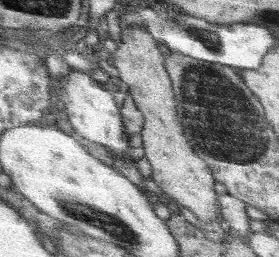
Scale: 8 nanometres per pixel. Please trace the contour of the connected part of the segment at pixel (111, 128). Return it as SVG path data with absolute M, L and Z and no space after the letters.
M70 68L69 74L63 79L63 89L57 99L65 103L65 114L75 131L98 145L108 146L119 158L136 164L138 161L134 161L134 158L126 152L130 147L131 135L124 125L122 108L118 105L115 95L112 95L108 89L104 89L104 84L96 81L91 74Z

